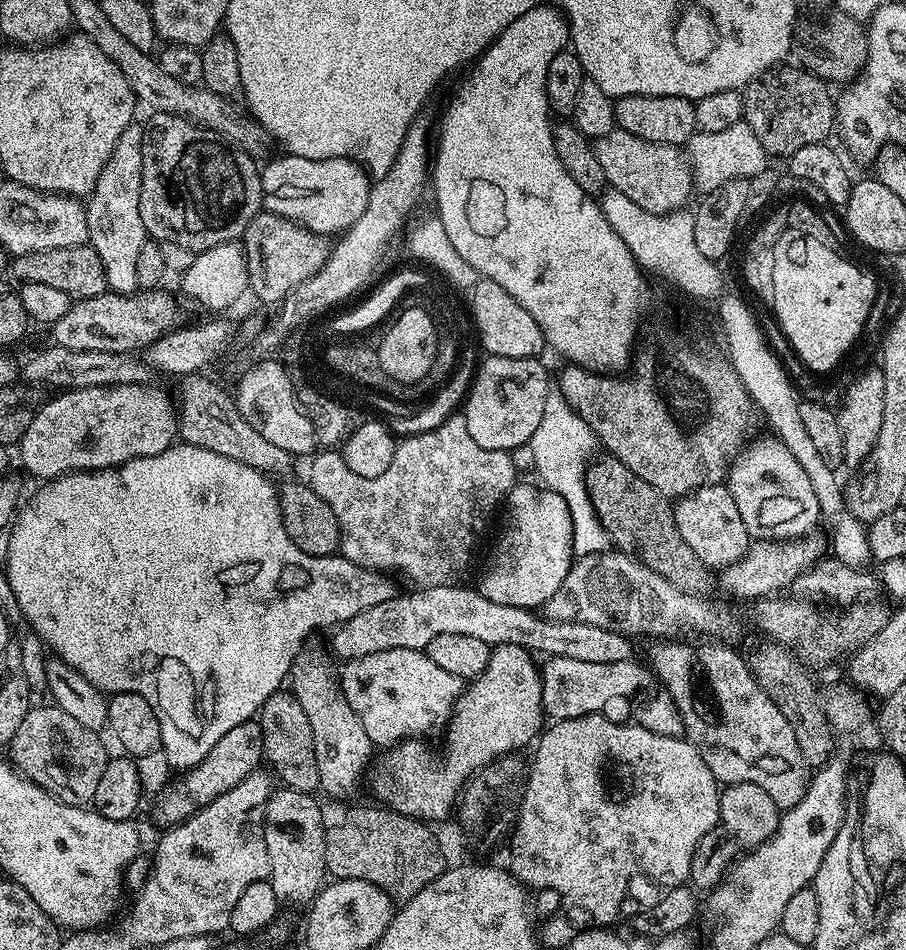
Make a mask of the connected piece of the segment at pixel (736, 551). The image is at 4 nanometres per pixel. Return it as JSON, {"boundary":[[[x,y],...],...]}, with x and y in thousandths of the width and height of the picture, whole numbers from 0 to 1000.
{"boundary":[[[798,508],[780,509],[770,516],[749,523],[743,534],[744,549],[748,554],[748,562],[757,569],[757,575],[775,587],[783,600],[794,600],[815,592],[827,579],[828,565],[823,558],[823,549],[819,549],[819,541],[815,541],[815,533]]]}

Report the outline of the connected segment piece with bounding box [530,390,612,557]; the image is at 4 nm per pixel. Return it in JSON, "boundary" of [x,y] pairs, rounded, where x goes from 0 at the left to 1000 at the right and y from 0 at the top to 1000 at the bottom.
{"boundary":[[[616,411],[605,414],[603,432],[598,432],[598,444],[594,444],[594,453],[589,453],[587,458],[586,472],[587,488],[596,500],[595,508],[615,518],[629,537],[632,582],[641,586],[672,580],[675,575],[673,564],[659,544],[649,513],[645,511],[645,498],[649,496],[650,487],[659,475],[660,464],[651,448],[647,448],[643,440],[627,426],[627,420]]]}

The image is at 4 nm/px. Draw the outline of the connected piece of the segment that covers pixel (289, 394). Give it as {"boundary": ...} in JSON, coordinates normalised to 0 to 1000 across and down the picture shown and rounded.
{"boundary":[[[284,378],[265,396],[260,404],[258,420],[265,438],[276,444],[289,461],[294,461],[302,469],[316,474],[325,482],[343,481],[350,475],[351,464],[343,440],[331,428],[322,409],[317,389],[306,379]]]}

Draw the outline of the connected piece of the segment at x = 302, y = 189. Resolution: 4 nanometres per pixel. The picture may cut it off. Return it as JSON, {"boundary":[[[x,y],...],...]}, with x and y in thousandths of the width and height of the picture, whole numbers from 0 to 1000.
{"boundary":[[[309,162],[306,168],[290,174],[287,195],[290,222],[323,232],[326,236],[332,236],[351,248],[366,251],[400,229],[400,221],[404,221],[408,201],[408,186],[391,168],[343,168]]]}

